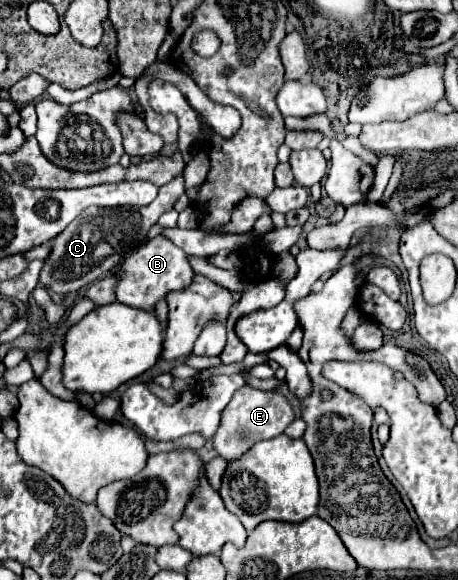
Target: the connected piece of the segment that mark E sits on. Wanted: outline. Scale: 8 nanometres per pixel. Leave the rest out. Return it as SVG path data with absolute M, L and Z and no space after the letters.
M243 387L235 391L231 403L227 409L223 409L223 421L219 425L219 433L215 433L215 451L231 461L235 457L241 457L251 445L263 439L273 439L275 435L281 435L283 429L295 419L295 413L289 405L289 401L277 393L277 391L259 391L253 387Z

